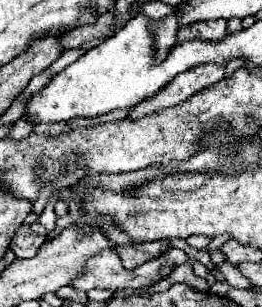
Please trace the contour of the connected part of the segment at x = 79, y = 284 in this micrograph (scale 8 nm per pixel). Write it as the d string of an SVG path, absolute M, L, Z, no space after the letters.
M169 249L163 257L153 259L149 263L143 263L141 267L127 271L123 269L121 261L117 259L115 251L103 251L101 255L93 255L89 263L85 263L85 271L73 279L71 287L79 291L89 291L89 289L139 289L145 285L153 285L159 273L159 267L163 263L173 263L173 265L183 265L189 257L181 249Z

